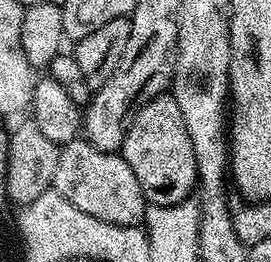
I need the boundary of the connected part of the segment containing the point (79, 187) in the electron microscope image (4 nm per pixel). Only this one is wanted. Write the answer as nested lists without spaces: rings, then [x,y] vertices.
[[[83,137],[60,147],[58,168],[54,172],[52,189],[70,200],[79,211],[112,225],[140,226],[144,220],[144,193],[130,169],[130,164],[119,153],[111,154],[94,148]]]

